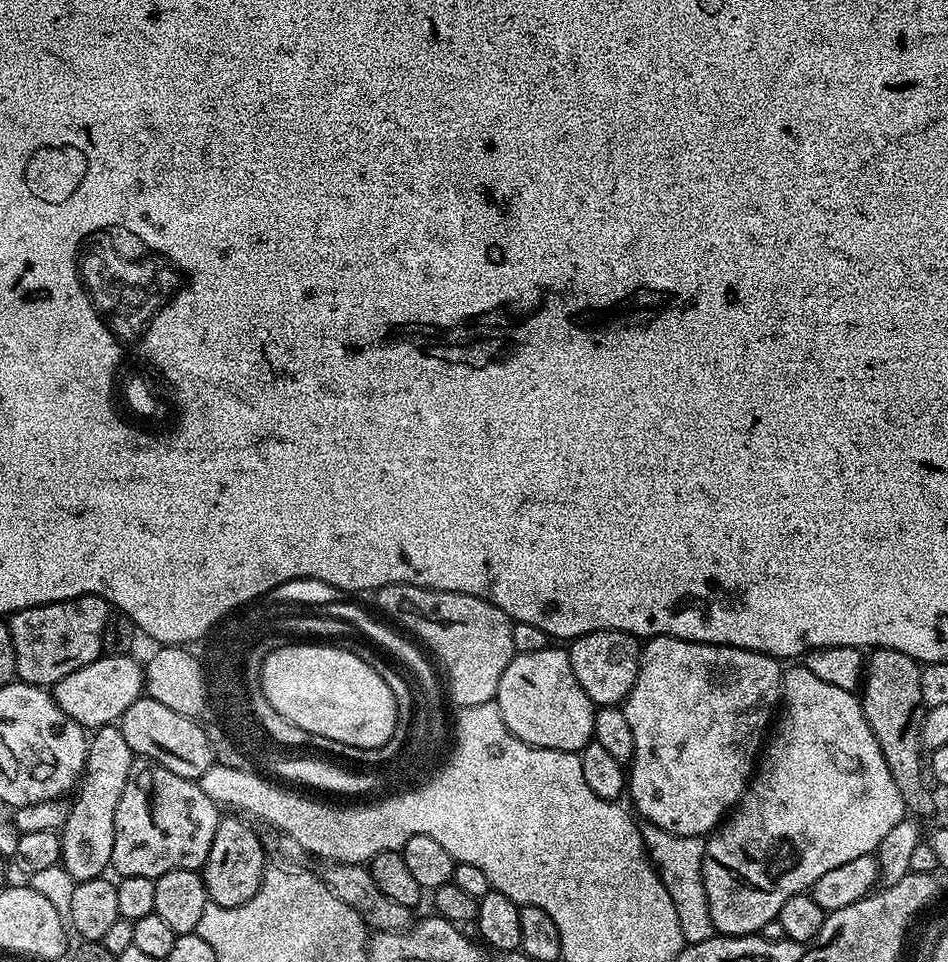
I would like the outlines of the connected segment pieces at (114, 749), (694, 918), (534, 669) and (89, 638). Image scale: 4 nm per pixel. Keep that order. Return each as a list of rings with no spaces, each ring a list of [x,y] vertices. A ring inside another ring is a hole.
[[[105,724],[103,728],[95,729],[91,733],[84,774],[78,781],[79,788],[75,793],[76,801],[71,801],[68,817],[59,833],[60,864],[77,882],[103,877],[109,871],[114,850],[114,810],[118,810],[118,798],[122,798],[122,790],[126,790],[126,778],[130,775],[133,759],[134,754],[126,743],[126,738],[122,738],[122,730],[116,724]]]
[[[649,823],[641,827],[640,833],[644,839],[644,849],[648,851],[648,859],[666,886],[666,894],[670,894],[670,902],[674,902],[674,910],[678,910],[678,926],[682,926],[685,945],[706,942],[714,935],[714,929],[702,874],[705,841],[699,836],[670,834]]]
[[[549,646],[513,656],[502,673],[502,682],[498,682],[494,702],[500,707],[508,729],[522,742],[533,748],[579,754],[594,738],[596,708],[578,678],[574,678],[567,651],[560,648]]]
[[[79,596],[11,613],[7,621],[14,642],[17,677],[26,684],[51,686],[66,674],[74,674],[74,670],[94,662],[104,650],[102,634],[109,615],[110,606],[101,596]]]

